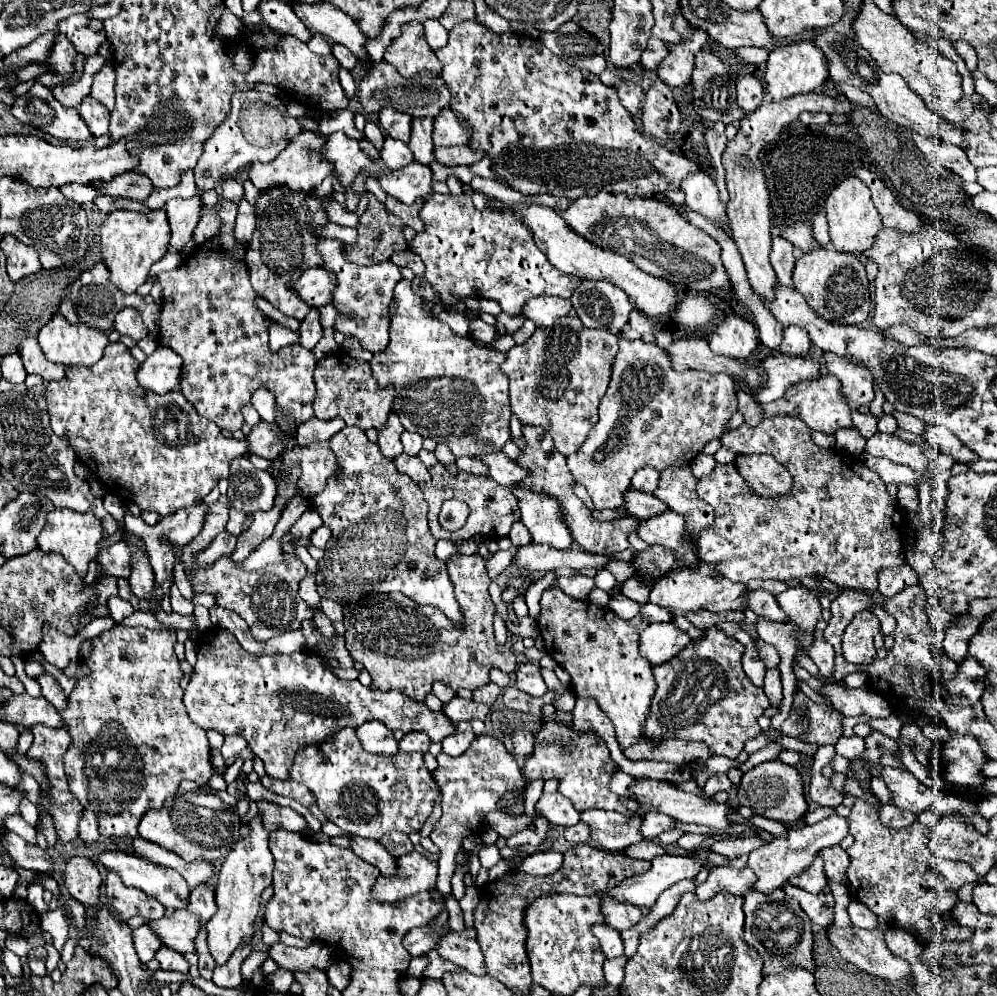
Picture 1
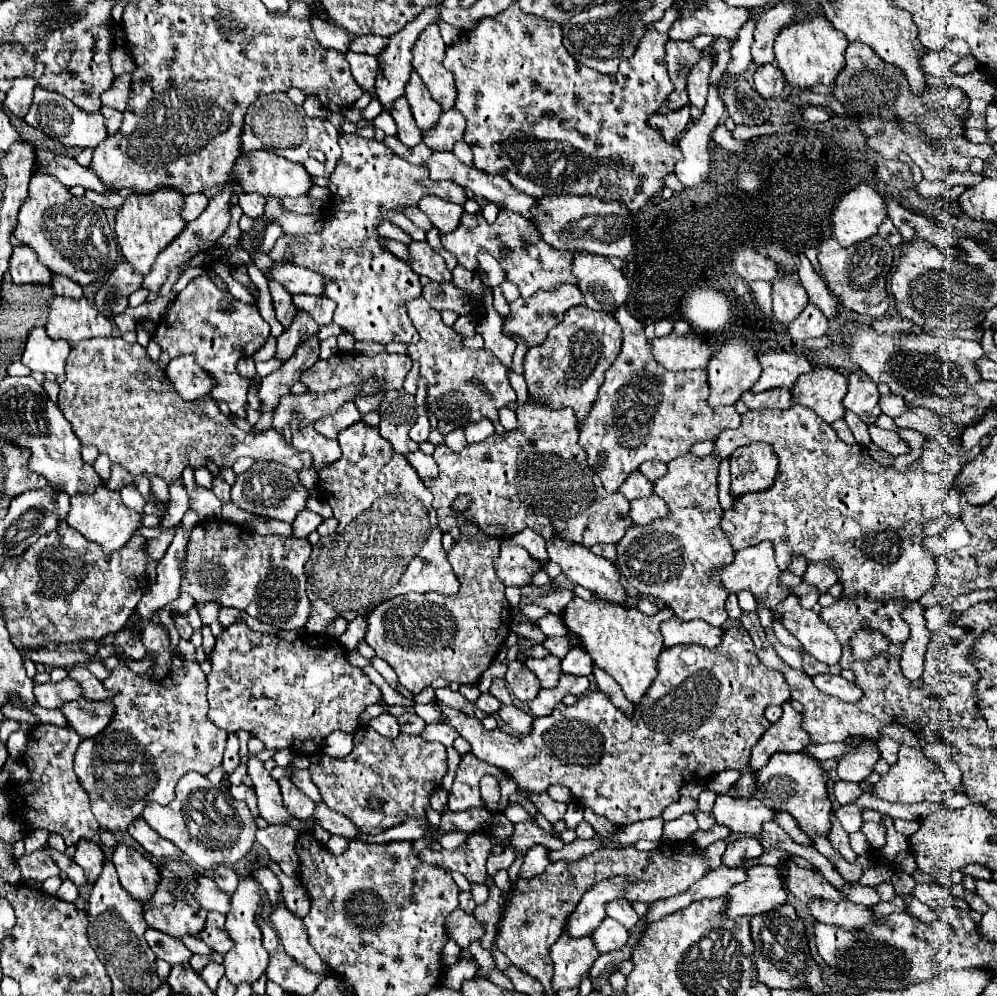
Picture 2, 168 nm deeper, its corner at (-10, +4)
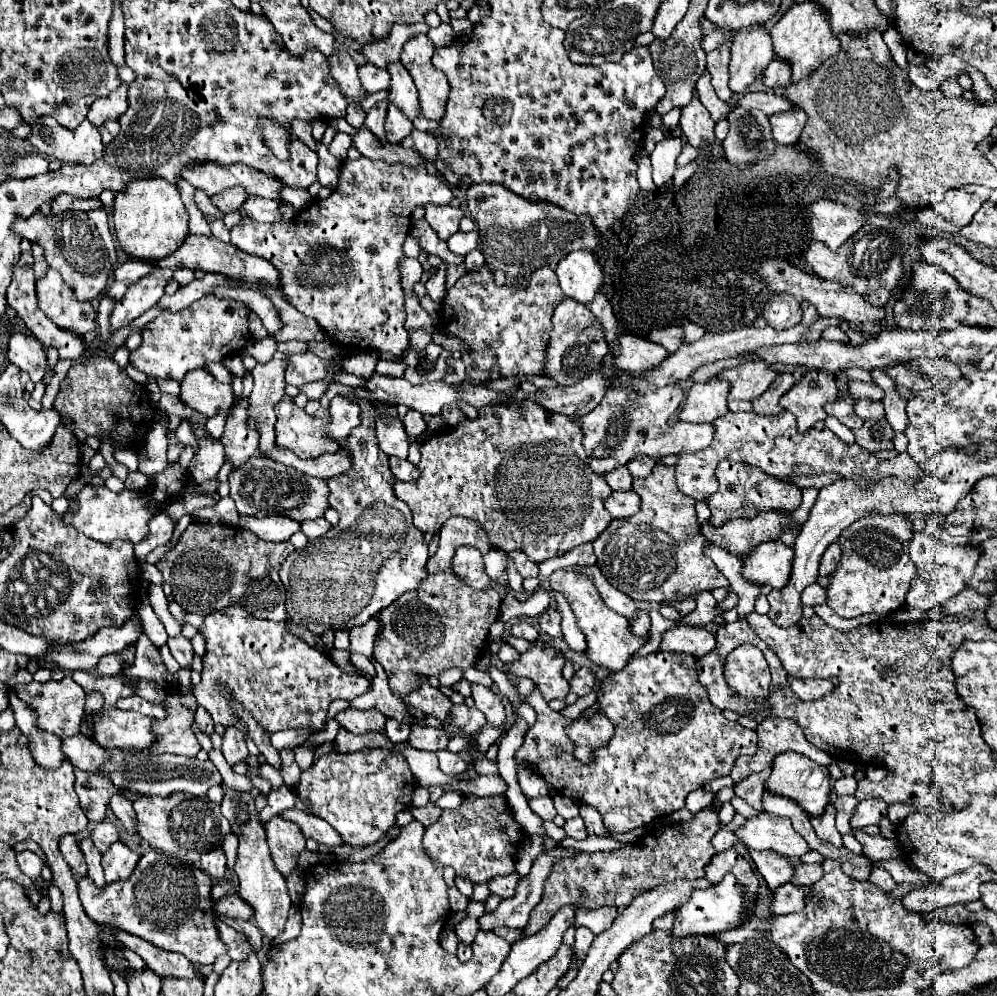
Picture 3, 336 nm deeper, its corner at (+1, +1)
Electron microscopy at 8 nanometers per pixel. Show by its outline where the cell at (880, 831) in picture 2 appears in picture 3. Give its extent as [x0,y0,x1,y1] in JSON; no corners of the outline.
[851,829,902,861]

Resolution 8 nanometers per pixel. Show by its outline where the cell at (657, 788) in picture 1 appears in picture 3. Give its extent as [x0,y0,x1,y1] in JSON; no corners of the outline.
[733,811,809,857]

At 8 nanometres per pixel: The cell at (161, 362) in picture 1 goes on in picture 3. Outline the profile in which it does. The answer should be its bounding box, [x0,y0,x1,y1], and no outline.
[179,369,233,417]

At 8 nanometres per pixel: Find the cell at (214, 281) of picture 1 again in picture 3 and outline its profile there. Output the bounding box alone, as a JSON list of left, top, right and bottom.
[129,295,249,381]

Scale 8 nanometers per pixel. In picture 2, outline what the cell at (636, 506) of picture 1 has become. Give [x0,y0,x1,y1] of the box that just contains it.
[620,470,652,500]

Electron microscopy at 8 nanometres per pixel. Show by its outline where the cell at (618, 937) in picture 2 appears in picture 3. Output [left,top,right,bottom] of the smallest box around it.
[572,927,595,960]

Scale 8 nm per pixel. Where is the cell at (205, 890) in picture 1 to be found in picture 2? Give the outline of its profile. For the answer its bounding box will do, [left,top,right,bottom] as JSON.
[214,866,238,894]

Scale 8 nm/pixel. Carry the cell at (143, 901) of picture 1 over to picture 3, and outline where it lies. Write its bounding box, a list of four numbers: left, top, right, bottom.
[103,841,139,883]

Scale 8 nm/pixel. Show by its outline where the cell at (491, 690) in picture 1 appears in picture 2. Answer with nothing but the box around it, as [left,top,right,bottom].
[476,694,500,714]

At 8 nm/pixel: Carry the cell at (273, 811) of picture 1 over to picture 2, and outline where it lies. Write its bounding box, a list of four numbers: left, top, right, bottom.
[248,754,292,824]

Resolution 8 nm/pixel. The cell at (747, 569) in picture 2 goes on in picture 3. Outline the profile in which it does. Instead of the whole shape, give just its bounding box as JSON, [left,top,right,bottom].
[741,541,793,589]

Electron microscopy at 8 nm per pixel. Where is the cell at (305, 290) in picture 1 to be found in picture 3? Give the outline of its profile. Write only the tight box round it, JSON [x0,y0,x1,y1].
[153,235,281,285]

